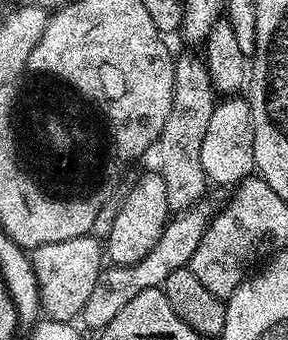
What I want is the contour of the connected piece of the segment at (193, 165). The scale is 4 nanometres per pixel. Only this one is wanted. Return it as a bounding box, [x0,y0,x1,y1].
[156,56,218,213]

